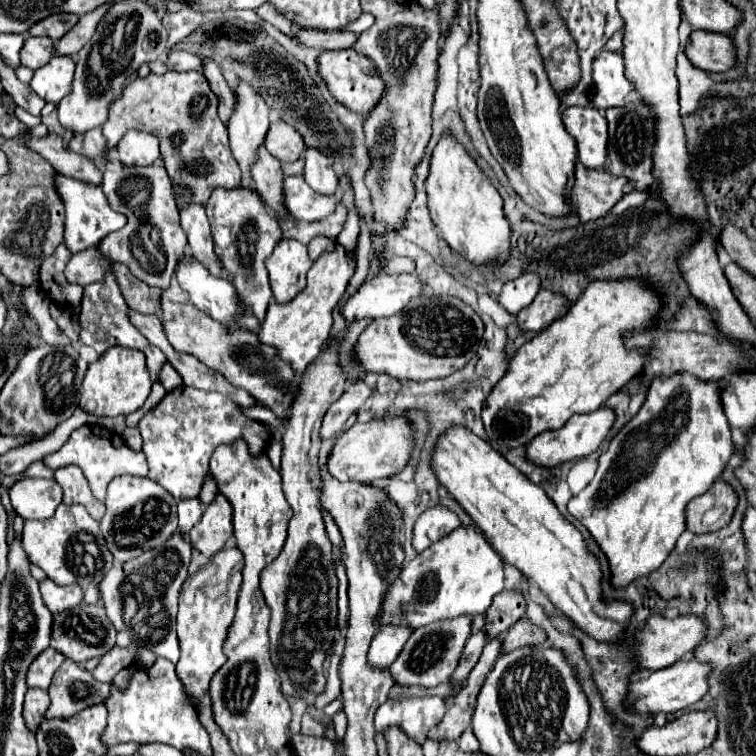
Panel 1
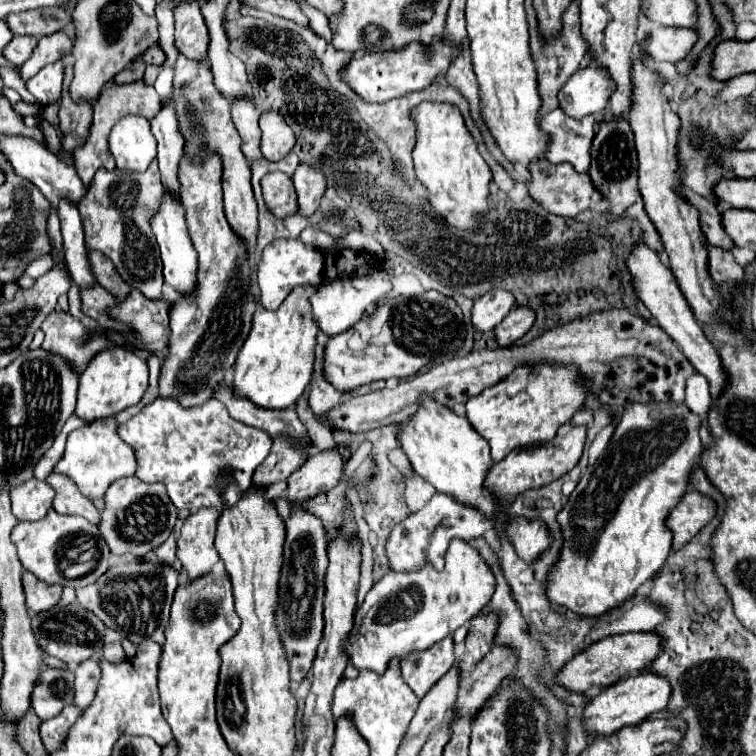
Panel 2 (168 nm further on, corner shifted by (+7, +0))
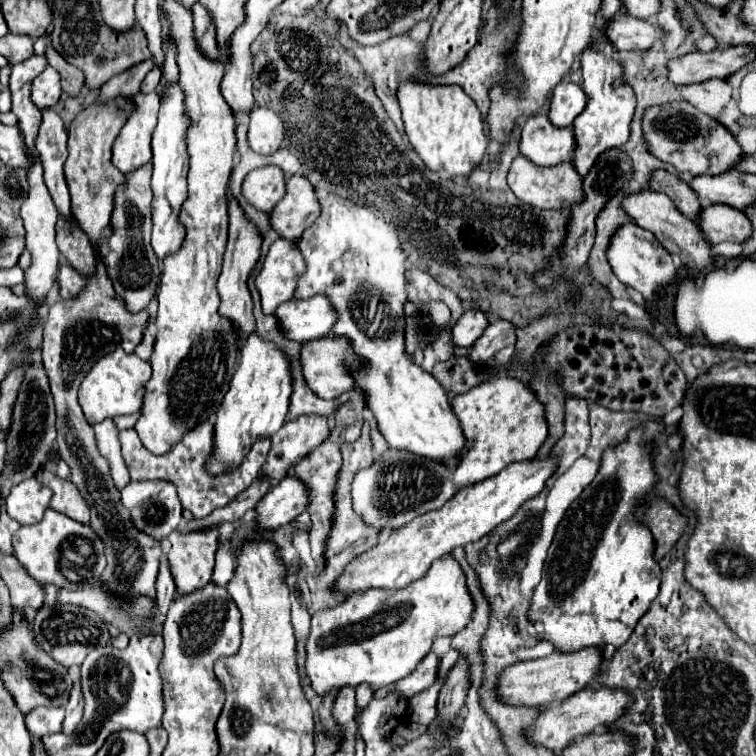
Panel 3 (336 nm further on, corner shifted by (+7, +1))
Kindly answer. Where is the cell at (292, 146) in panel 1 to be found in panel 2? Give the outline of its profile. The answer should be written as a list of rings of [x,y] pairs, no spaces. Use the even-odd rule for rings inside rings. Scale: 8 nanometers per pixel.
[[[264,111],[260,115],[260,129],[262,129],[260,151],[262,151],[264,159],[280,161],[292,151],[296,137],[280,113]]]

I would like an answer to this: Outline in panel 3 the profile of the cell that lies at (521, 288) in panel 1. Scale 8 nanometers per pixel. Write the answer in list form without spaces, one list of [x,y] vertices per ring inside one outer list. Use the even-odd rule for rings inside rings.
[[[466,310],[452,326],[450,342],[454,346],[470,348],[482,336],[486,326],[488,326],[488,316],[482,310]]]

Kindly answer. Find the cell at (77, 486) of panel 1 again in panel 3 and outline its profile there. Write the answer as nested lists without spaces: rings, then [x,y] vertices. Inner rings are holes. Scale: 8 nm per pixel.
[[[44,470],[42,484],[48,486],[54,492],[52,502],[50,502],[52,510],[66,514],[68,518],[72,518],[80,524],[90,522],[90,510],[84,504],[84,500],[80,498],[80,492],[76,490],[76,486],[70,480],[64,480],[64,478],[56,476],[52,470]]]

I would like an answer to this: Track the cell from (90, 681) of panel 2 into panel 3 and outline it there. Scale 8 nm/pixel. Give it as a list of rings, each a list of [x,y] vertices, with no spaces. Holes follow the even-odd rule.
[[[76,682],[70,694],[70,700],[66,704],[66,718],[62,722],[62,734],[72,734],[82,718],[82,708],[84,708],[84,698],[82,698],[82,690],[80,684]]]

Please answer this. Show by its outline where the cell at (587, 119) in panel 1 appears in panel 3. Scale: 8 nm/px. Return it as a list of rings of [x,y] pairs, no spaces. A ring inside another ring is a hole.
[[[536,114],[530,116],[524,122],[524,130],[520,132],[520,154],[528,158],[530,162],[536,162],[540,166],[554,166],[566,160],[572,160],[574,154],[574,134],[568,128],[556,128],[548,122],[546,114]]]

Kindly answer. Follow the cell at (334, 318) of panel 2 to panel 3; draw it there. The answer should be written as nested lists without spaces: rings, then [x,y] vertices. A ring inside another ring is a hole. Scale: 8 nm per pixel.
[[[312,296],[308,300],[284,302],[276,308],[276,318],[288,340],[308,342],[322,338],[336,322],[336,312],[324,296]]]

